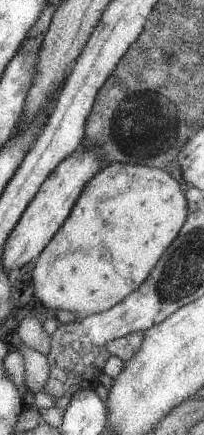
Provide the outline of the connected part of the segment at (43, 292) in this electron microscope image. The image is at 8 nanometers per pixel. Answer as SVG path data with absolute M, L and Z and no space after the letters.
M111 163L85 186L71 214L37 256L35 293L48 308L85 317L109 310L139 288L179 236L187 218L186 192L167 172Z

